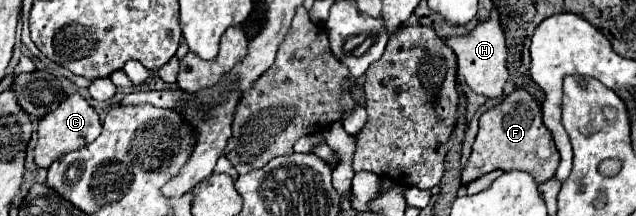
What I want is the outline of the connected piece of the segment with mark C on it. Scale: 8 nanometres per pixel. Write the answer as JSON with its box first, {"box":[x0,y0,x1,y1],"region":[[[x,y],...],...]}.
{"box":[34,94,102,168],"region":[[[72,94],[60,104],[58,110],[46,114],[38,122],[38,144],[34,148],[34,162],[38,164],[38,168],[50,168],[50,164],[62,158],[62,154],[70,150],[78,150],[84,144],[96,140],[100,130],[102,130],[102,124],[96,110],[88,104],[88,100],[82,94]]]}

